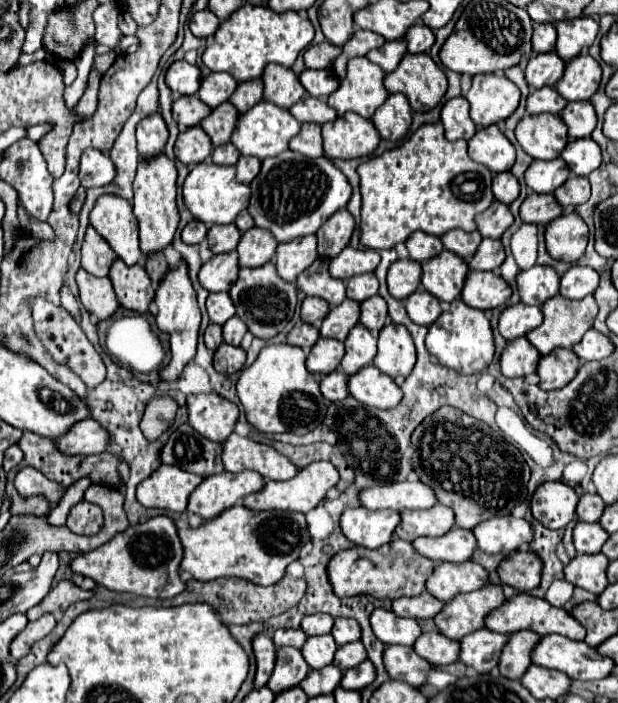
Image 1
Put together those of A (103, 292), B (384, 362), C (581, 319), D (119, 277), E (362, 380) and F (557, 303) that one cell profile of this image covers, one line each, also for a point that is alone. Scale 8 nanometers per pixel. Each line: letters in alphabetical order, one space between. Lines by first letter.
A
B
C F
D
E

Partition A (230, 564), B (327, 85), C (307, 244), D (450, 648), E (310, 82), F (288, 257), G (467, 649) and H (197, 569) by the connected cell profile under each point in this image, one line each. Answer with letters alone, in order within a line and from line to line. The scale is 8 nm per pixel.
A H
B E
C F
D
G

